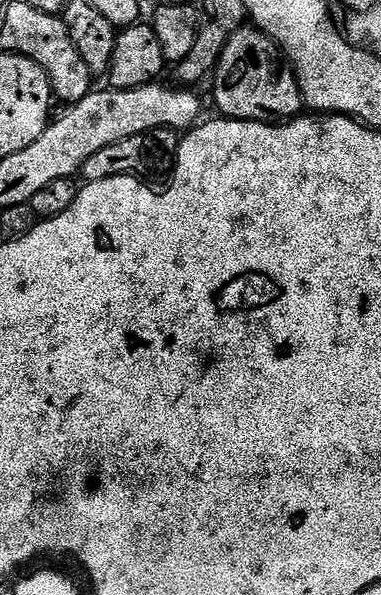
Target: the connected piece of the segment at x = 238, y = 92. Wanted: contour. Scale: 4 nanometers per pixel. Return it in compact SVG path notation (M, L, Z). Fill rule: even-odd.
M241 27L232 34L215 65L214 81L215 105L224 118L233 121L286 123L300 116L305 109L291 62L262 29Z

